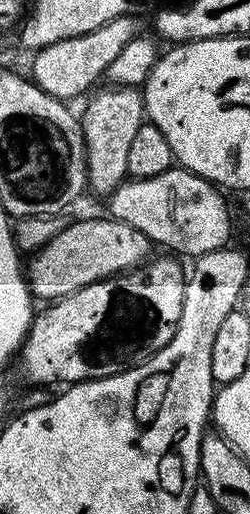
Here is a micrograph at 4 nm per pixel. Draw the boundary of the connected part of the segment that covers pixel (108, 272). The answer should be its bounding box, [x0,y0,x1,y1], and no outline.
[27,215,151,303]

